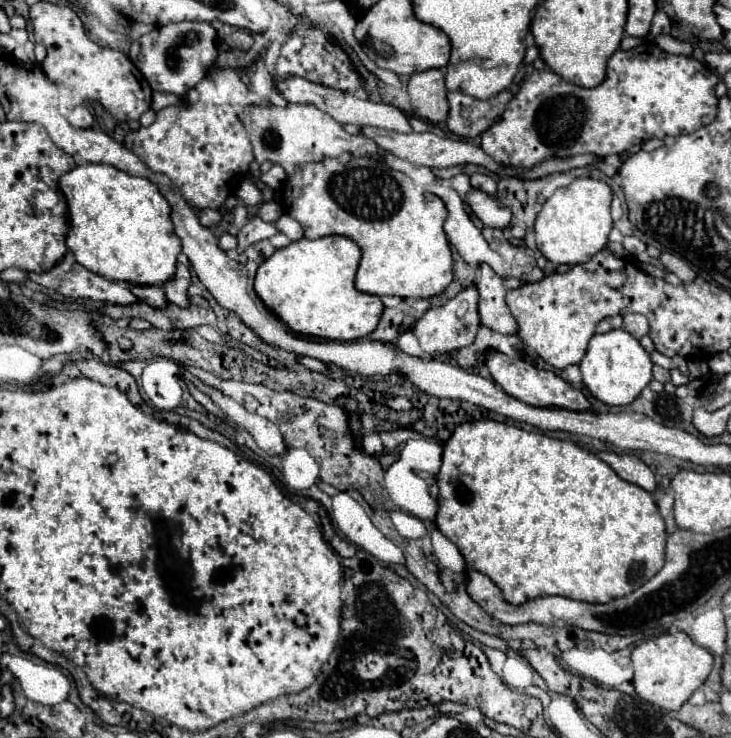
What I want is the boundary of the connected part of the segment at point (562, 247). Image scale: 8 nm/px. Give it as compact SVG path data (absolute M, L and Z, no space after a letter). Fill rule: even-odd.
M575 178L571 186L557 188L553 196L545 200L533 226L539 252L555 264L587 262L607 244L609 230L613 224L609 212L612 197L611 188L595 178Z

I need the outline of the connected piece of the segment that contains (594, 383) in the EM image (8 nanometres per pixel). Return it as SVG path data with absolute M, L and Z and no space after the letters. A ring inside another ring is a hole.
M615 328L605 334L593 334L583 360L579 362L585 387L591 395L611 406L623 406L635 400L639 392L653 380L653 360L639 340L625 328Z

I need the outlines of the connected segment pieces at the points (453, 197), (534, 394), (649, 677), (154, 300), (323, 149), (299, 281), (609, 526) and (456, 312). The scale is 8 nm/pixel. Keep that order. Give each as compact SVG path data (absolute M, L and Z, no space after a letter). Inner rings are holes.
M439 178L433 184L429 184L427 190L431 194L437 194L449 210L449 216L445 220L445 234L449 236L451 244L459 250L461 258L469 266L489 264L497 274L503 276L503 262L499 262L499 254L495 254L495 250L491 250L487 240L483 238L481 230L465 214L461 196L451 186L443 186Z
M487 350L485 364L491 372L491 378L513 398L533 404L533 406L555 406L555 408L569 408L569 410L589 410L589 400L585 394L577 388L573 388L569 382L563 382L555 372L539 370L537 366L521 360L521 358L507 358L505 354L499 354L497 350ZM579 392L581 392L581 404L579 404Z
M675 632L661 634L635 646L631 654L631 664L635 670L633 686L643 700L665 710L679 710L709 676L713 668L713 654L703 646L695 644L685 632Z
M133 284L131 286L131 292L135 294L137 300L143 300L143 302L149 302L151 306L165 306L167 300L165 300L165 292L161 286L143 286L143 284Z
M251 104L243 110L239 120L247 128L249 140L255 150L255 160L259 164L269 160L273 164L303 166L307 162L317 162L327 156L337 158L341 152L351 152L357 156L375 156L379 150L379 146L371 138L361 134L347 134L339 122L335 122L327 112L319 110L317 106L287 104L285 108L279 108L273 104Z
M323 236L315 240L301 238L285 248L279 248L259 266L255 276L255 292L267 304L267 308L271 308L294 334L323 340L357 340L371 334L383 314L383 302L379 296L363 294L355 288L355 272L359 266L359 258L359 244L347 236Z
M492 419L481 420L481 422L475 422L475 424L465 422L445 442L443 466L441 466L441 472L439 472L439 514L437 514L435 522L437 522L437 528L453 544L457 544L459 552L463 554L463 558L467 562L467 568L469 570L479 570L485 576L489 576L501 588L503 598L509 604L523 604L529 598L547 596L547 594L559 594L559 596L567 596L567 598L573 598L573 600L605 604L611 598L625 596L625 594L633 592L635 588L639 588L641 584L645 584L665 562L667 532L665 532L665 522L663 522L661 514L657 512L657 506L655 506L655 500L653 500L651 492L621 480L609 464L605 464L601 458L597 458L595 454L575 446L569 440L551 438L551 436L540 433L540 431L524 430Z
M473 284L463 288L455 298L447 300L443 306L427 310L427 314L413 324L413 332L419 340L421 350L429 354L437 354L437 352L455 352L459 348L469 346L475 340L477 328L481 326L477 302L479 302L479 292L477 286Z

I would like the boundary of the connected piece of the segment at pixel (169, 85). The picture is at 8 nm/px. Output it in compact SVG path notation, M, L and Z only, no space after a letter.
M177 22L153 28L129 48L131 62L143 72L153 90L185 96L189 88L205 78L217 58L217 34L209 22Z

